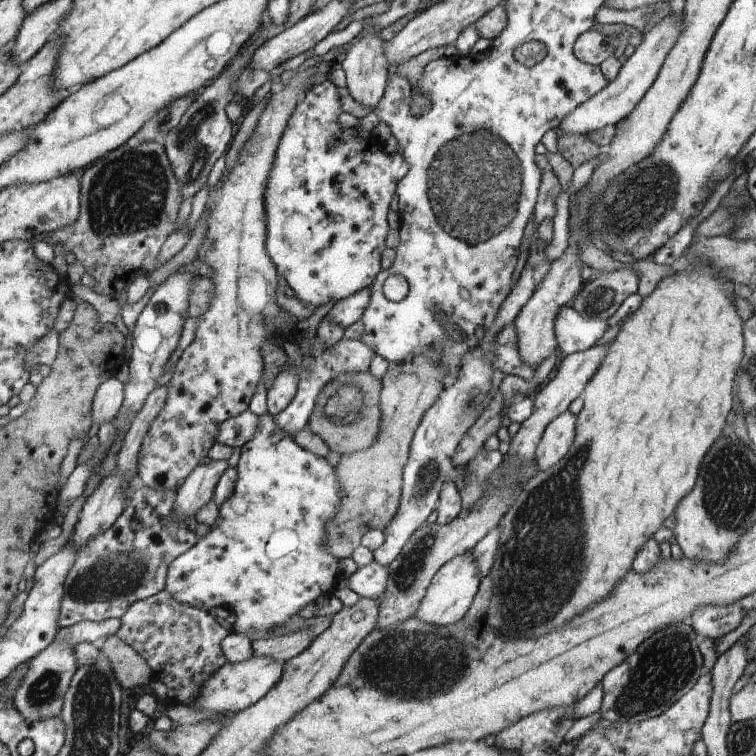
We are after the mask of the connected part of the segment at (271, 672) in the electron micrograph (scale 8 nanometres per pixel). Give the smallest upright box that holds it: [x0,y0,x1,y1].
[191,657,285,715]

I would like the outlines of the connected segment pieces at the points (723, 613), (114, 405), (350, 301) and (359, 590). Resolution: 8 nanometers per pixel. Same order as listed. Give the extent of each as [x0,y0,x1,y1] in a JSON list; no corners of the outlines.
[[688,601,745,642],[94,376,126,424],[326,287,371,328],[346,562,389,600]]

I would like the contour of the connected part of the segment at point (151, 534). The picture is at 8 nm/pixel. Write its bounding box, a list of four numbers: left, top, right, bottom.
[59,484,199,628]

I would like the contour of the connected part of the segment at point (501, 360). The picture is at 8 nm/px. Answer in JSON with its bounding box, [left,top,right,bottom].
[495,323,535,380]

